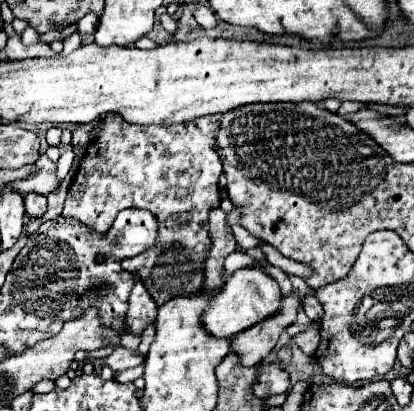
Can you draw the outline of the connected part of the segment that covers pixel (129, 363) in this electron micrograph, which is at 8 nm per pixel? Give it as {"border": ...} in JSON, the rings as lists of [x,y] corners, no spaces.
{"border":[[[118,347],[112,351],[112,355],[104,357],[104,365],[112,367],[112,371],[120,373],[124,369],[130,369],[130,367],[136,367],[136,365],[142,365],[144,363],[144,355],[138,353],[138,351],[128,351],[124,347]]]}

